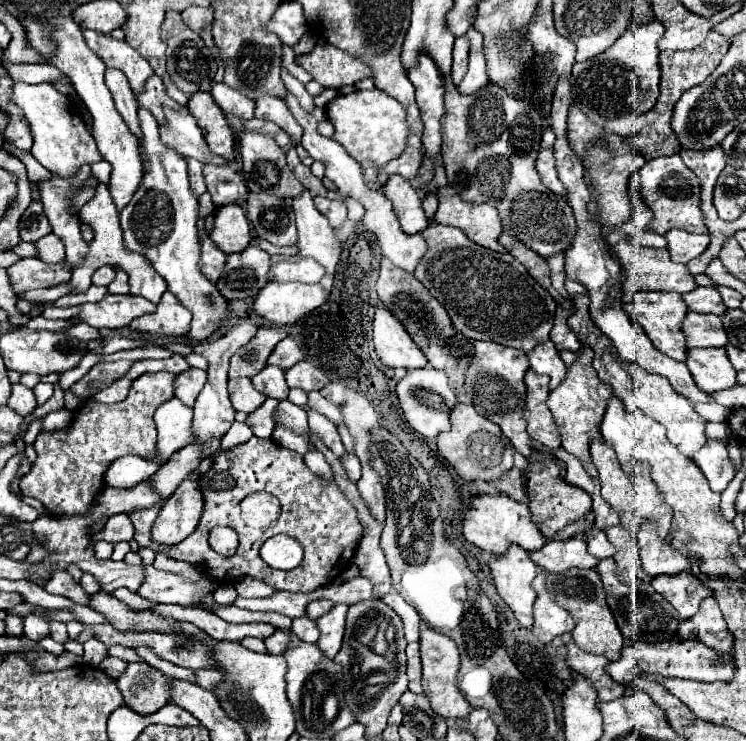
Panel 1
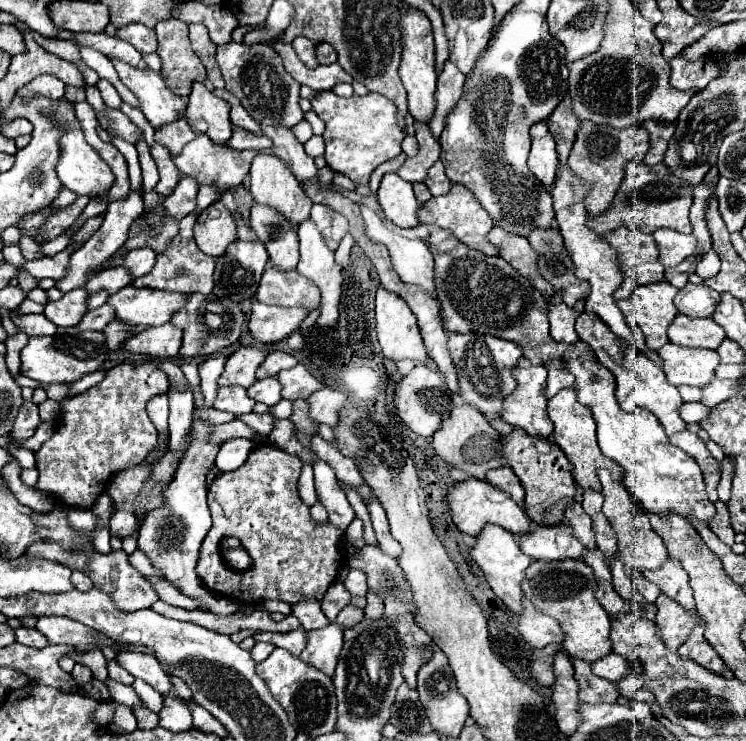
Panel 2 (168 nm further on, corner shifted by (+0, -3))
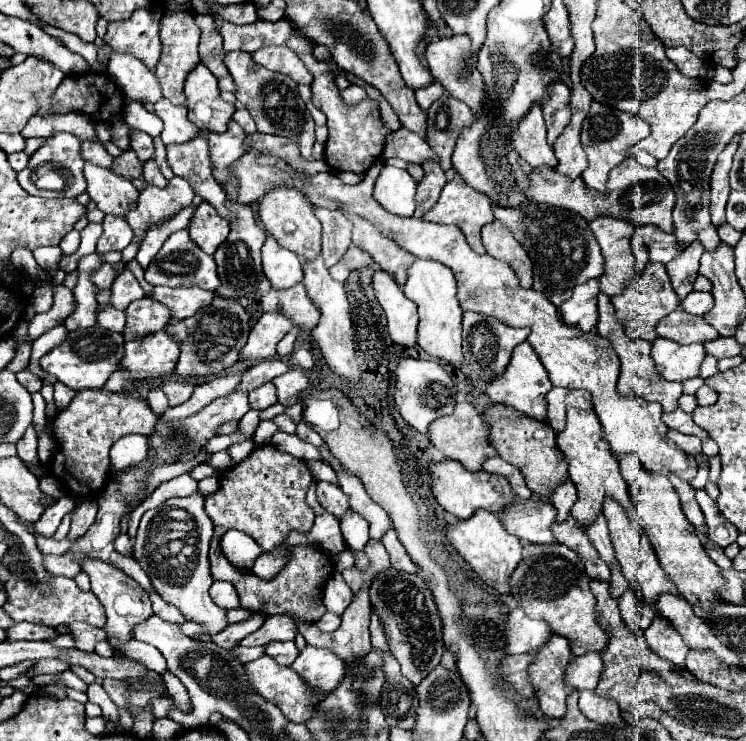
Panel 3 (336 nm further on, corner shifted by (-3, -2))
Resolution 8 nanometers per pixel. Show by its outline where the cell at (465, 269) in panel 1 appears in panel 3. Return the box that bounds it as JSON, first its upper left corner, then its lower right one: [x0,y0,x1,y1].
[213,152,697,480]

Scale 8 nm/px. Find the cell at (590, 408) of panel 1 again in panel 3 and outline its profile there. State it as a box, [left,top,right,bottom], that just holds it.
[557,408,635,530]

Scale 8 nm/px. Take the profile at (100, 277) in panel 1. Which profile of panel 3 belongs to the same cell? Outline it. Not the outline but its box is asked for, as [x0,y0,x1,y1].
[165,300,251,378]

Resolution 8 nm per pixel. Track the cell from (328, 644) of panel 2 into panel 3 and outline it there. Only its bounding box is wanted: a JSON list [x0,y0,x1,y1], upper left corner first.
[291,646,345,692]

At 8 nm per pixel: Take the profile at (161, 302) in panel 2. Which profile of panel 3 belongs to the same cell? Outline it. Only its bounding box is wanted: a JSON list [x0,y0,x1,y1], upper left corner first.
[151,286,219,320]

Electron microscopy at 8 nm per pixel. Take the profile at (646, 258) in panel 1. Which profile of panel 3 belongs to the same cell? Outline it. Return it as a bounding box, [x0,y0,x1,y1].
[589,216,641,296]

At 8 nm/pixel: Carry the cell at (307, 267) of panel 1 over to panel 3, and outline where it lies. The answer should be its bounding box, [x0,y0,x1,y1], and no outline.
[261,284,319,330]

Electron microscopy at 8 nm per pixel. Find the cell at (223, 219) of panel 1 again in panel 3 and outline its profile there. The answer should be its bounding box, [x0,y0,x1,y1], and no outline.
[189,202,229,254]

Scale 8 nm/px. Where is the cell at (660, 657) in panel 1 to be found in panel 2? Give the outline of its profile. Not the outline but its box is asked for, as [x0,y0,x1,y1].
[592,653,642,683]

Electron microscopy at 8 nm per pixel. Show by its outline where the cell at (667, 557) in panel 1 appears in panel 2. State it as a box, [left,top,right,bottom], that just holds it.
[644,559,694,611]

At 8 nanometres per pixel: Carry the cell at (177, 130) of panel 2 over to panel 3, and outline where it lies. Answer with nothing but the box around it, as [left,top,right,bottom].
[167,132,225,212]

